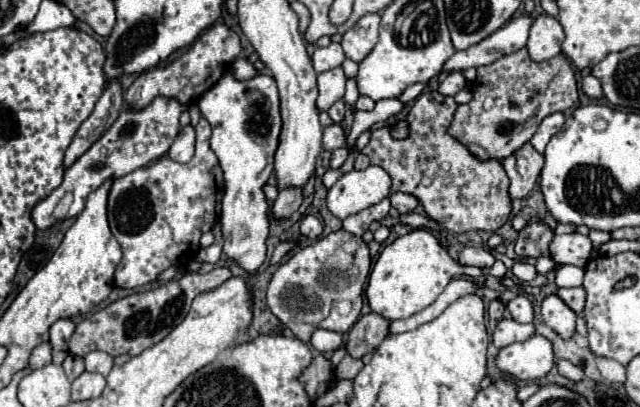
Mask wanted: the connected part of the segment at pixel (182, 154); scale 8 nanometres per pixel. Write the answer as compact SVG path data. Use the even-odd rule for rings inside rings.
M191 125L181 127L173 145L169 147L169 159L177 163L187 163L195 153L195 129Z

